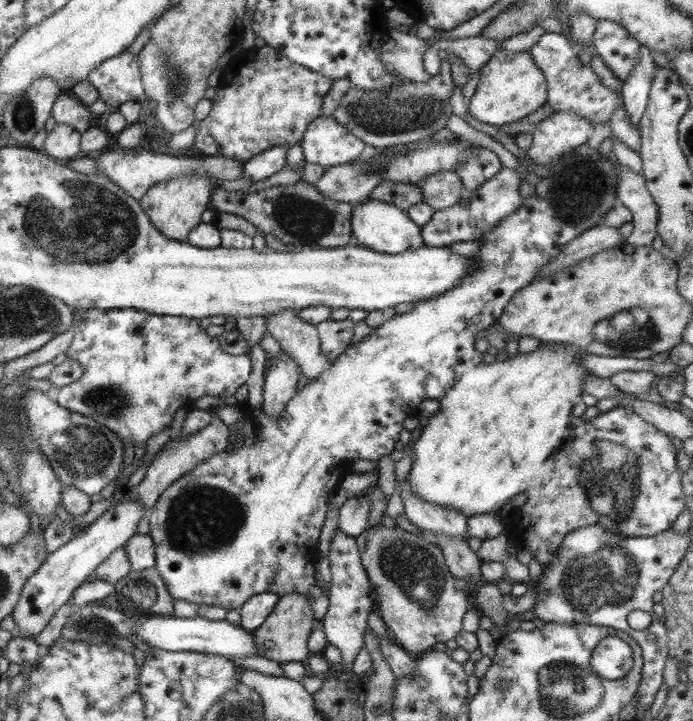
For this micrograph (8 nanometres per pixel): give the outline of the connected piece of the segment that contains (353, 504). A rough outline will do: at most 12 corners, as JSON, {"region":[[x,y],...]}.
{"region":[[349,496],[339,510],[339,532],[357,538],[369,528],[371,502]]}

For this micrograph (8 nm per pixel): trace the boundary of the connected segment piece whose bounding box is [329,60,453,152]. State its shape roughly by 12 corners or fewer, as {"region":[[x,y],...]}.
{"region":[[451,64],[429,82],[351,86],[329,118],[369,152],[427,142],[453,116]]}

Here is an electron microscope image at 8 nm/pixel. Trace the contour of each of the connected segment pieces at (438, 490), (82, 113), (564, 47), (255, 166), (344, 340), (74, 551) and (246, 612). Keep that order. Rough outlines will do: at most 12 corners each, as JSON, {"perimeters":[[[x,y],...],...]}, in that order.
{"perimeters":[[[541,344],[477,366],[411,442],[421,500],[499,512],[589,374]],[[69,92],[53,106],[55,124],[83,134],[91,126],[89,110]],[[549,30],[529,48],[547,80],[547,106],[591,126],[621,98]],[[287,148],[247,160],[239,178],[265,180],[287,166]],[[351,320],[317,326],[319,352],[331,364],[353,338]],[[111,506],[51,552],[21,590],[15,636],[35,640],[145,510]],[[255,594],[239,608],[239,626],[261,628],[279,598]]]}

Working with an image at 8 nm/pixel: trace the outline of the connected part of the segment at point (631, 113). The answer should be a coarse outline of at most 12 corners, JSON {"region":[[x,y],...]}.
{"region":[[641,48],[621,88],[633,128],[647,110],[657,64]]}

